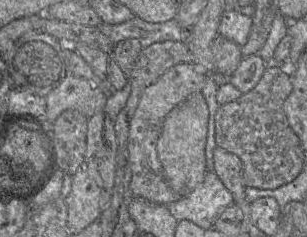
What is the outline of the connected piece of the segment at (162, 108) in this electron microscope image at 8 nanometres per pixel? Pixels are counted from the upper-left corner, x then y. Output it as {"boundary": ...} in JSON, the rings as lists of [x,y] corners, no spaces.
{"boundary":[[[180,63],[168,69],[155,83],[144,90],[130,122],[127,145],[132,173],[130,191],[133,197],[161,205],[169,205],[182,198],[167,183],[157,154],[157,142],[167,114],[191,94],[201,91],[206,78],[207,75],[197,72],[190,63]]]}

